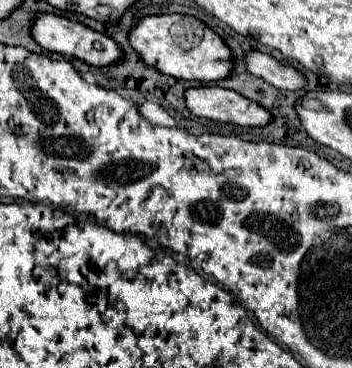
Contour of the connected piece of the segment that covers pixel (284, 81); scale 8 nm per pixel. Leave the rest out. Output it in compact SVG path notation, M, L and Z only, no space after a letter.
M256 50L248 54L248 72L258 78L264 78L268 84L280 90L302 90L308 84L308 80L294 66L280 64L270 54Z

